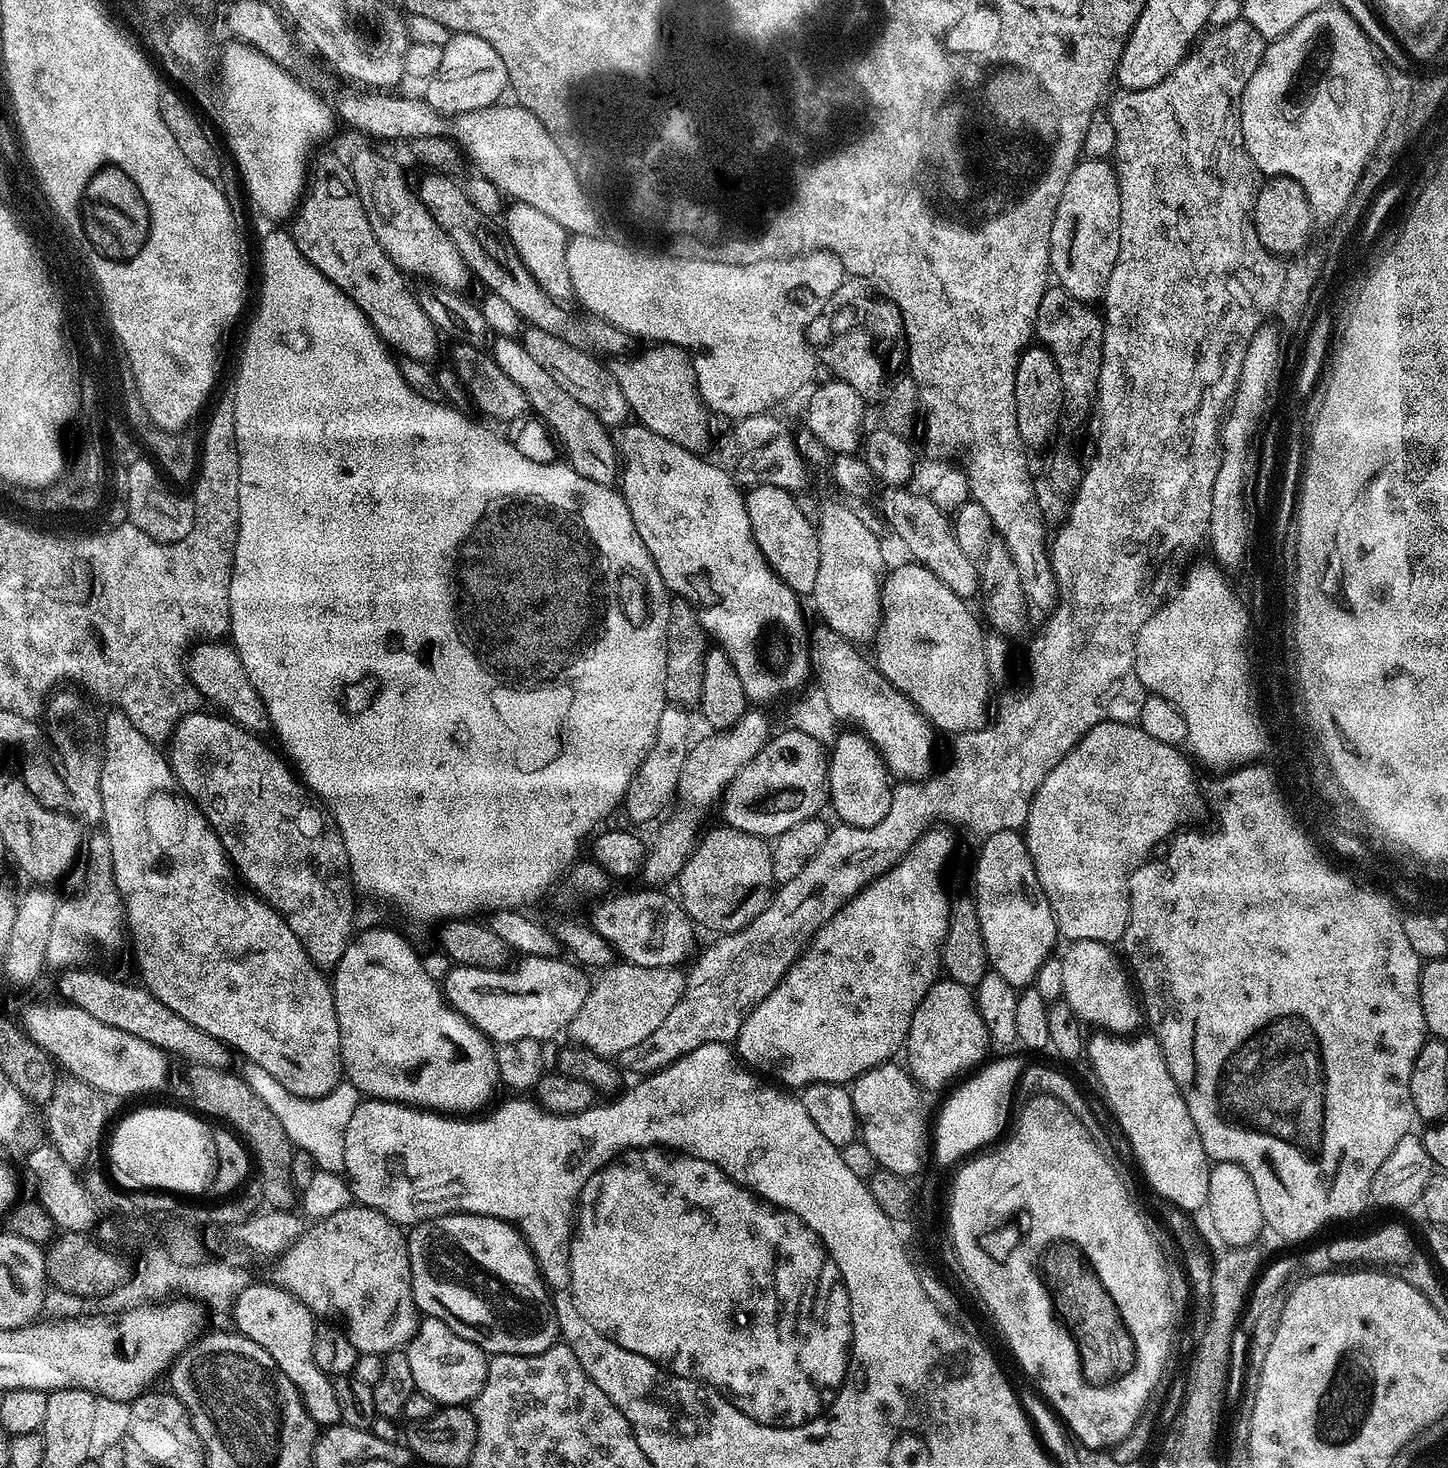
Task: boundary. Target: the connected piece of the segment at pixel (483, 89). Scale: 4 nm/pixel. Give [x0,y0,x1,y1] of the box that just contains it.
[424,32,509,118]

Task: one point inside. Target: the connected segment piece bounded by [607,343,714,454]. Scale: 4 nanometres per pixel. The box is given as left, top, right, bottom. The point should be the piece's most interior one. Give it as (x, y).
(659, 386)

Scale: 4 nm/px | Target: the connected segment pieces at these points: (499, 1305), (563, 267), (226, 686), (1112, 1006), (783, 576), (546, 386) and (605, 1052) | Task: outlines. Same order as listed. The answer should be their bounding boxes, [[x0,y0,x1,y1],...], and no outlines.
[[407,1214,557,1356],[502,202,572,298],[186,643,269,734],[1061,940,1142,1034],[746,485,818,598],[490,335,618,485],[568,962,687,1059]]

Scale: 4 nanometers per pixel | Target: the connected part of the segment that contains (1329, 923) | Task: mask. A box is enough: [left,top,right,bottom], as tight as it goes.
[1122,762,1430,1240]

